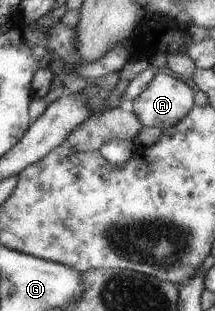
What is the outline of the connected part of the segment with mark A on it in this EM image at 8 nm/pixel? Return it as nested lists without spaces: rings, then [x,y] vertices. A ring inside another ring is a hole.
[[[157,74],[154,82],[131,107],[142,124],[162,131],[180,123],[194,109],[196,94],[186,84],[168,74]]]

